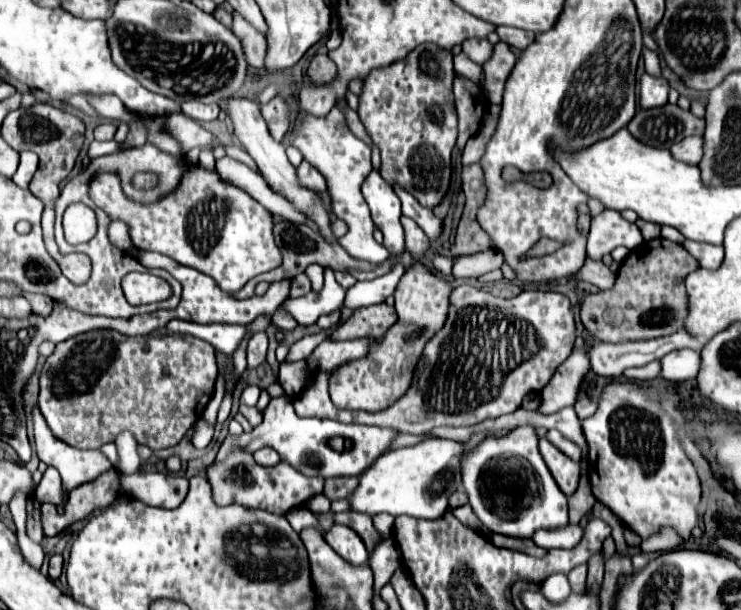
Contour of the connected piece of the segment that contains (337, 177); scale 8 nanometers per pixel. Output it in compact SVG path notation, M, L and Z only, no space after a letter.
M333 107L331 113L327 113L321 119L315 119L315 117L305 119L301 133L297 135L297 139L291 145L295 145L303 153L303 159L307 159L311 165L315 165L327 179L329 195L333 199L333 213L349 225L349 233L339 239L341 247L355 259L383 263L383 259L389 257L389 251L385 245L379 245L373 239L375 225L371 221L367 203L361 195L361 183L373 169L371 149L349 131L341 107Z

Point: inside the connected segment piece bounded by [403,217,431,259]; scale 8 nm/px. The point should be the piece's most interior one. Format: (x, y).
(417, 243)

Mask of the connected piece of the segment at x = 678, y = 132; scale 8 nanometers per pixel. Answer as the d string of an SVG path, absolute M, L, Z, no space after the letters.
M667 103L665 107L655 107L653 113L639 109L627 125L627 131L645 145L671 149L687 135L703 135L703 127L703 119L697 119L689 111Z

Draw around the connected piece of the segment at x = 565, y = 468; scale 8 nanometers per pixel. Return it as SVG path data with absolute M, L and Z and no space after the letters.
M547 437L539 439L539 451L543 453L543 459L547 461L547 467L551 469L551 475L555 477L559 489L565 495L575 493L577 483L579 483L579 463L563 455L555 445L547 441Z

